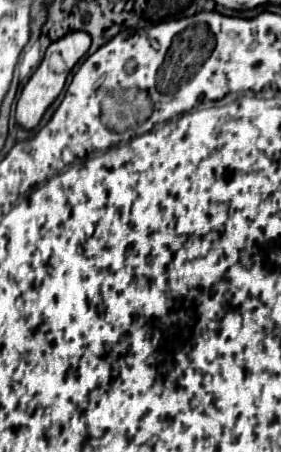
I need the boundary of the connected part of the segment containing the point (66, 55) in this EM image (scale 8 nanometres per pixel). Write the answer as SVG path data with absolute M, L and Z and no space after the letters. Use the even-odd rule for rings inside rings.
M75 31L75 33L69 33L63 39L51 43L47 49L47 55L59 53L63 57L63 61L67 63L67 67L73 69L73 65L89 51L89 47L91 47L91 37L85 31Z

